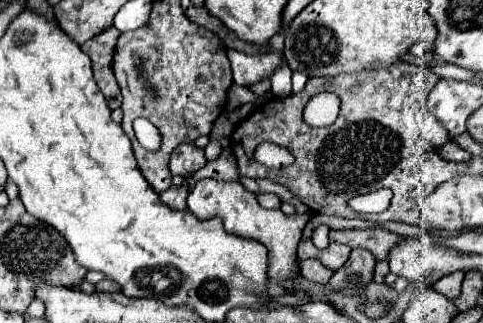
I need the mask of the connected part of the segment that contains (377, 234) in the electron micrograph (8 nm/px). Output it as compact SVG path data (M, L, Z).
M370 228L370 230L330 230L330 238L338 240L346 246L356 246L370 250L376 258L376 262L386 260L388 250L400 242L402 238L398 234L392 234L384 228Z

